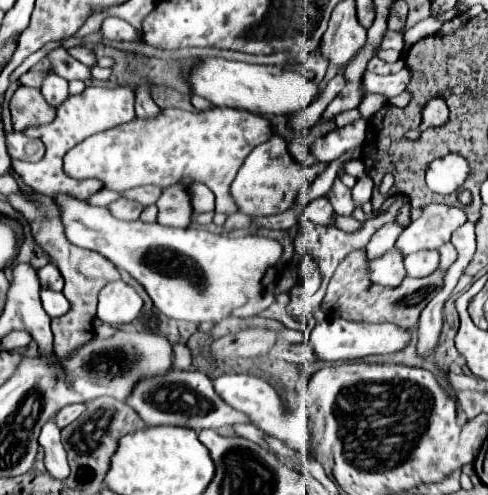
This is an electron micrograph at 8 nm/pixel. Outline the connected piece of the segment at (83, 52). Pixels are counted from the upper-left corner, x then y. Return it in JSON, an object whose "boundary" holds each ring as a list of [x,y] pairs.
{"boundary":[[[73,46],[73,48],[69,48],[69,54],[73,58],[77,58],[79,62],[83,62],[85,66],[89,66],[89,68],[93,68],[97,64],[95,52],[91,48],[87,48],[87,46]]]}

